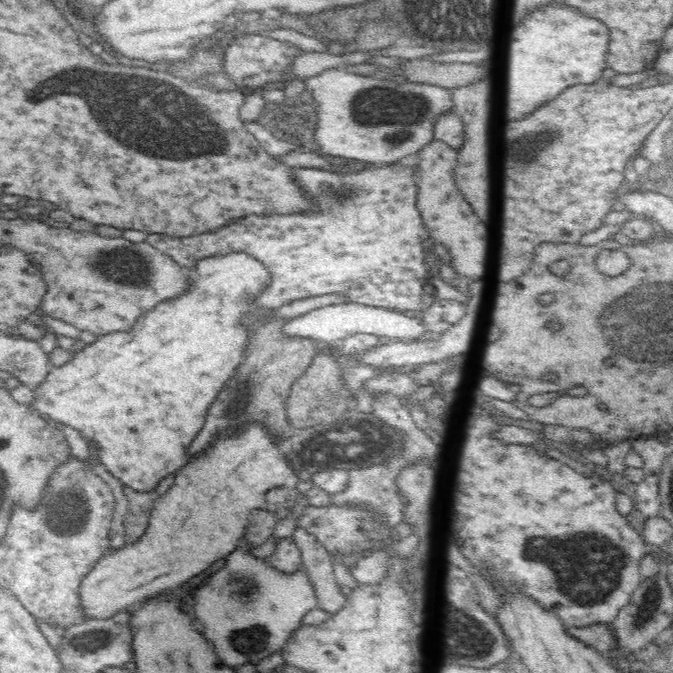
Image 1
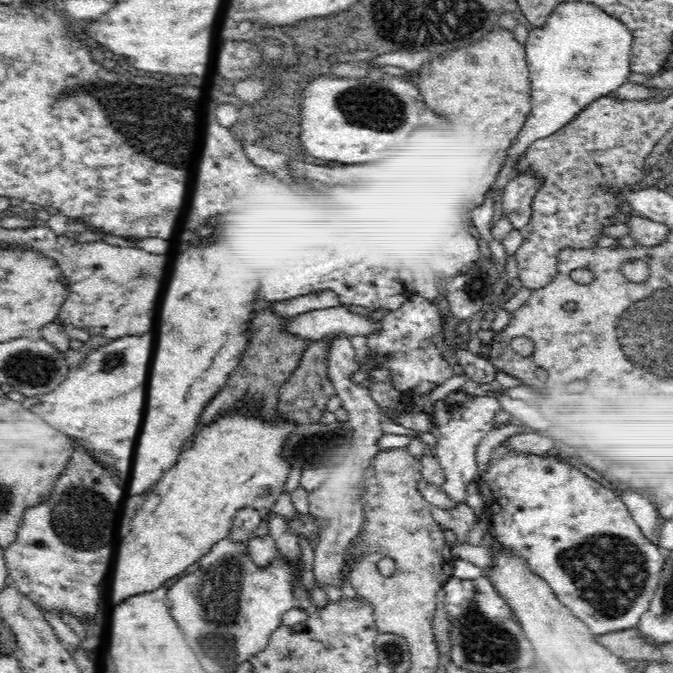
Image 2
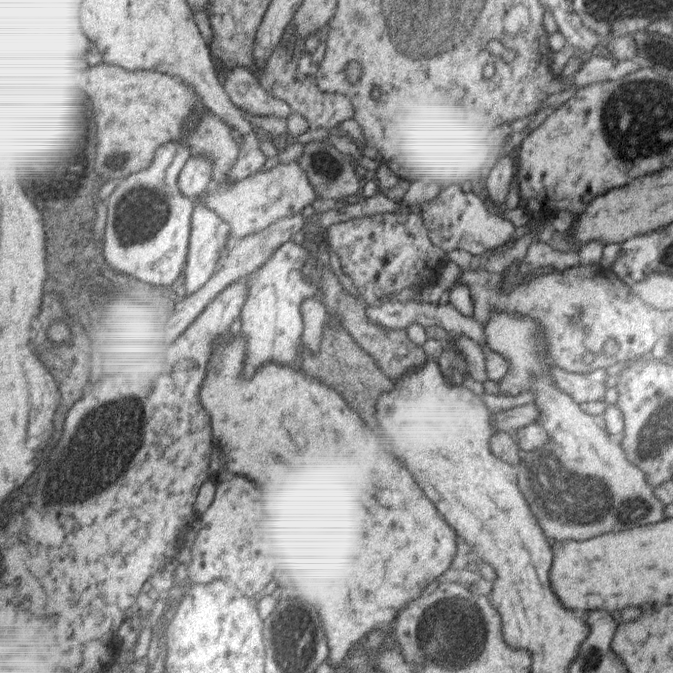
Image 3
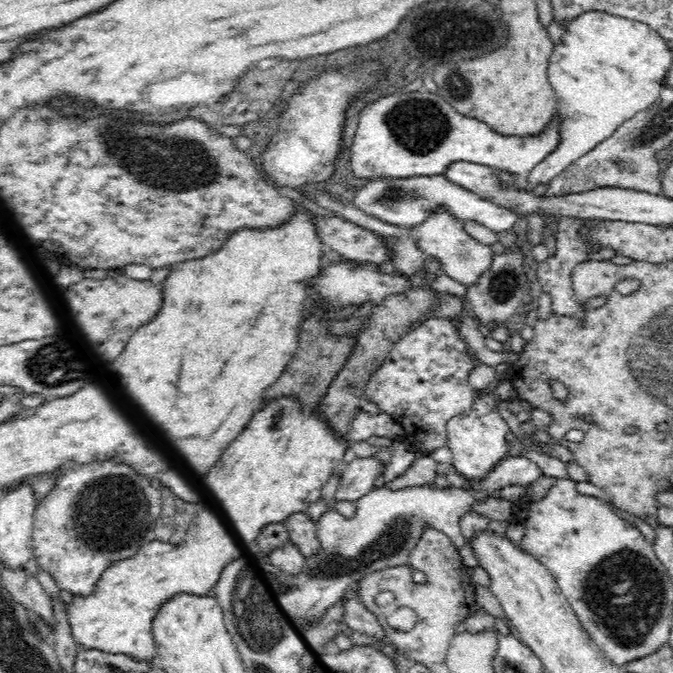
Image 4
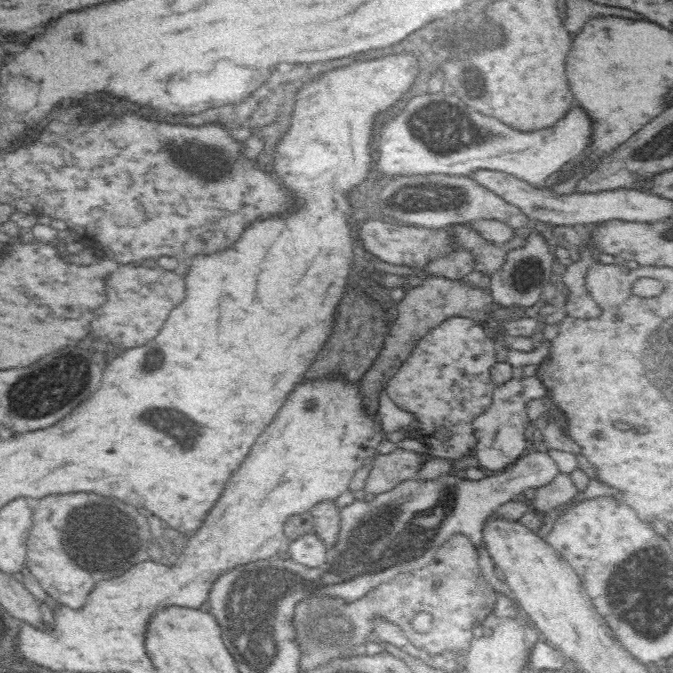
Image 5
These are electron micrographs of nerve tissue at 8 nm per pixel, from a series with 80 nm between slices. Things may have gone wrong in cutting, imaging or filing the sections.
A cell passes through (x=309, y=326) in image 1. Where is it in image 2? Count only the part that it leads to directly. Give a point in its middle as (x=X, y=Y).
(x=327, y=323)

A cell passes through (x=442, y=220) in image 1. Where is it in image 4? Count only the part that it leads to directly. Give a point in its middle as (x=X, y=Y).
(x=442, y=236)

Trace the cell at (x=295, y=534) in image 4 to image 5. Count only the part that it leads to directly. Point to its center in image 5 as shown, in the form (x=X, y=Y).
(x=327, y=516)

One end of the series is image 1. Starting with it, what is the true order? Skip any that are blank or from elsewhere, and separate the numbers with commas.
1, 2, 3, 4, 5

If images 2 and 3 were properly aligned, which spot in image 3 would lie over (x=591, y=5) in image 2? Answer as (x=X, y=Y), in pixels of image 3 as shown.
(x=83, y=0)

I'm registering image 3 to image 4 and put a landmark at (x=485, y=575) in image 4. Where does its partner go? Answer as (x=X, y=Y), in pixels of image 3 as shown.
(x=600, y=243)

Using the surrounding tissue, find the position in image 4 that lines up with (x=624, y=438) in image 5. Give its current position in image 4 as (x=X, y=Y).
(x=614, y=446)

